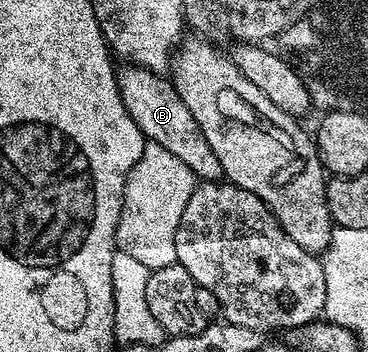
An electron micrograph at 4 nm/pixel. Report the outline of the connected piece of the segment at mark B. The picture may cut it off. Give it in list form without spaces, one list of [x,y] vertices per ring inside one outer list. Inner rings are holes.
[[[124,65],[116,72],[118,89],[130,117],[138,125],[148,143],[162,145],[162,149],[170,149],[182,165],[186,165],[196,174],[197,180],[216,181],[224,174],[222,165],[218,165],[218,157],[214,157],[214,149],[210,149],[210,141],[202,133],[198,121],[194,121],[194,113],[186,109],[186,101],[178,97],[176,88],[163,74],[148,71],[144,67]]]

